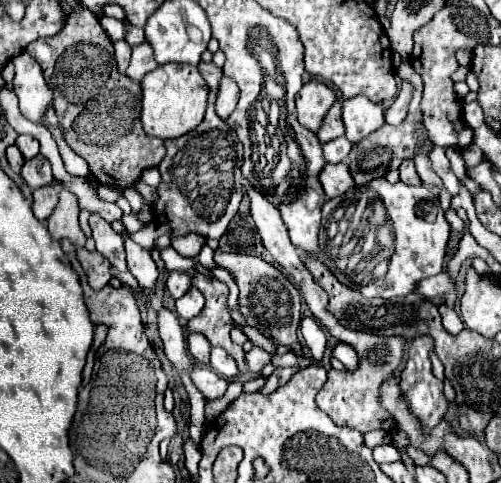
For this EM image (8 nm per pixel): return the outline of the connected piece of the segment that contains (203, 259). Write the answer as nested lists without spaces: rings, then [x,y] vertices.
[[[206,244],[202,248],[200,255],[196,257],[194,263],[197,262],[199,262],[203,267],[205,267],[209,271],[218,267],[214,262],[214,251]]]

